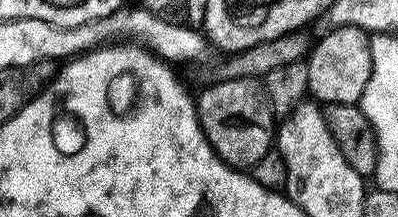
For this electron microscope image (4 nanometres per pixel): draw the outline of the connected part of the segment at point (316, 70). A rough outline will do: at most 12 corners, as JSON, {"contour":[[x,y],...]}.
{"contour":[[334,25],[307,55],[318,103],[360,103],[371,34]]}

